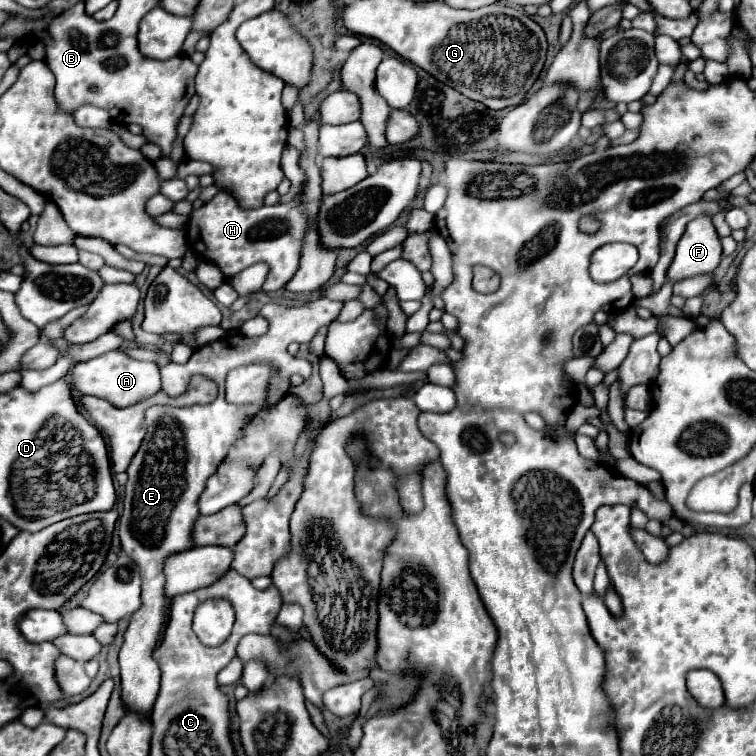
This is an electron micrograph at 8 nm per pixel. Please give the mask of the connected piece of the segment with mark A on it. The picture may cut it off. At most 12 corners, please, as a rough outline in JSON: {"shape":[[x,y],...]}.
{"shape":[[110,351],[78,363],[72,387],[128,407],[156,395],[156,365]]}

